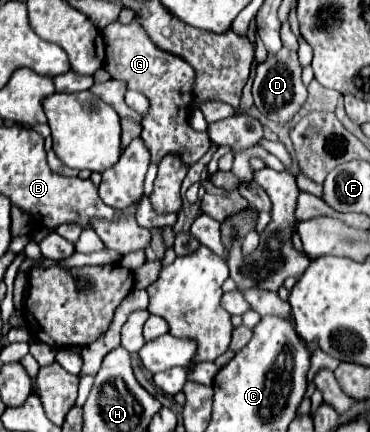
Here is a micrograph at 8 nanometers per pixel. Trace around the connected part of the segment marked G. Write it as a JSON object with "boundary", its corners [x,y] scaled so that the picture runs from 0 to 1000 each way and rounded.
{"boundary":[[[368,46],[351,56],[297,56],[276,69],[286,97],[286,162],[297,181],[335,185],[346,208],[373,208],[405,231],[405,255],[384,273],[384,324],[395,329],[411,375],[432,375],[443,356],[481,352],[503,380],[524,380],[568,343],[568,319],[557,306],[530,306],[508,287],[508,264],[519,245],[519,194],[524,157],[470,125],[427,116],[384,60]]]}

